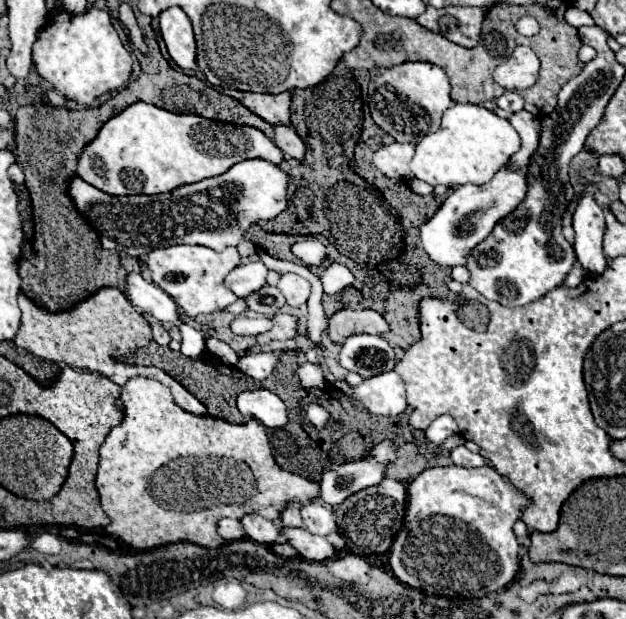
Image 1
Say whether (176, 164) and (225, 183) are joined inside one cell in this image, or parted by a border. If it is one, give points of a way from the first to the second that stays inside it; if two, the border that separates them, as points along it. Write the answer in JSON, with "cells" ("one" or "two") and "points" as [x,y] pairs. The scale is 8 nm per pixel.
{"cells":"two","points":[[131,195],[152,195],[171,192],[180,186],[224,174],[234,164],[244,162],[244,160],[264,159],[276,164]]}

